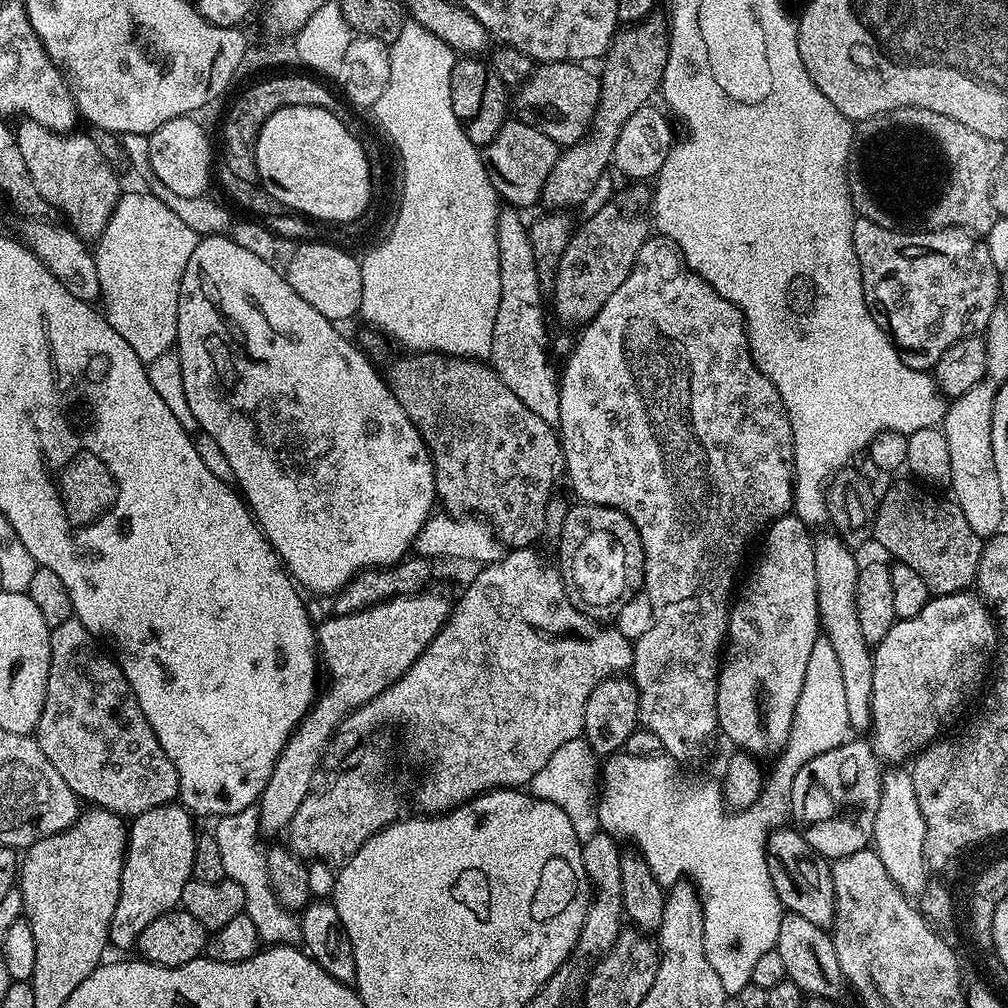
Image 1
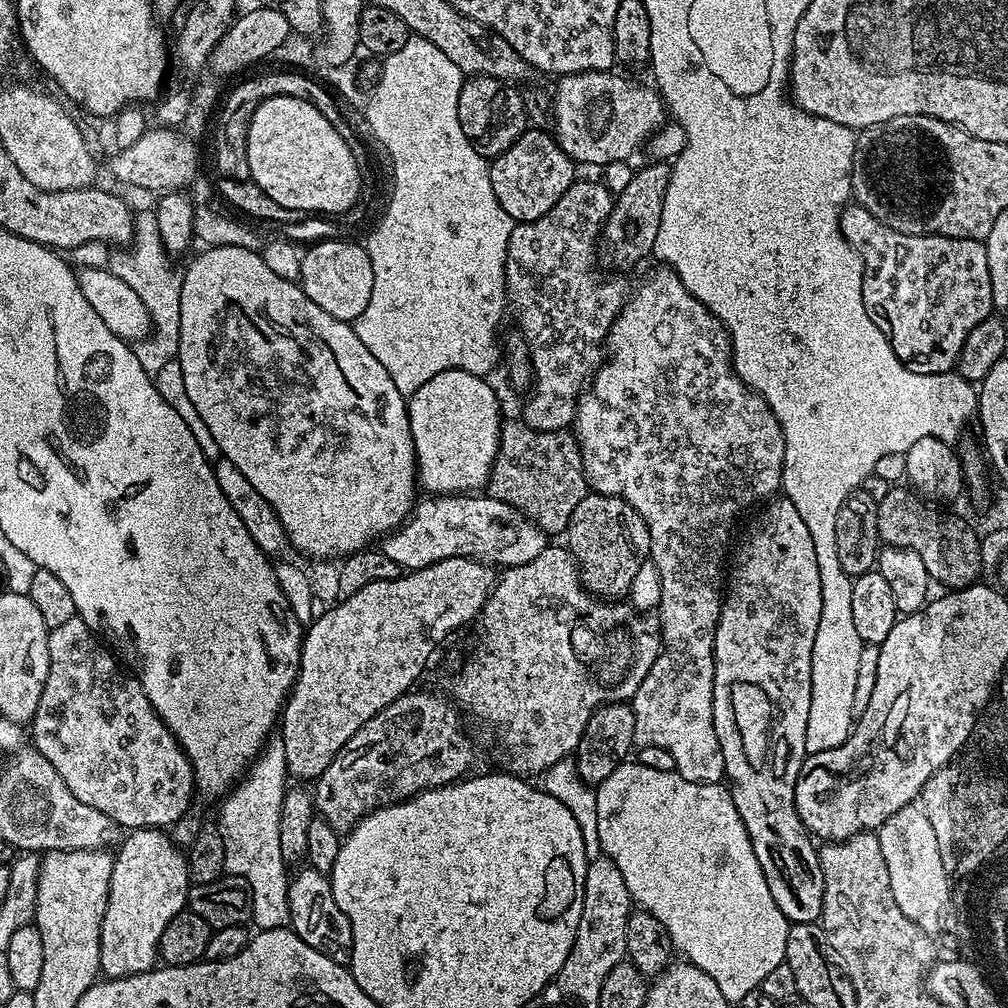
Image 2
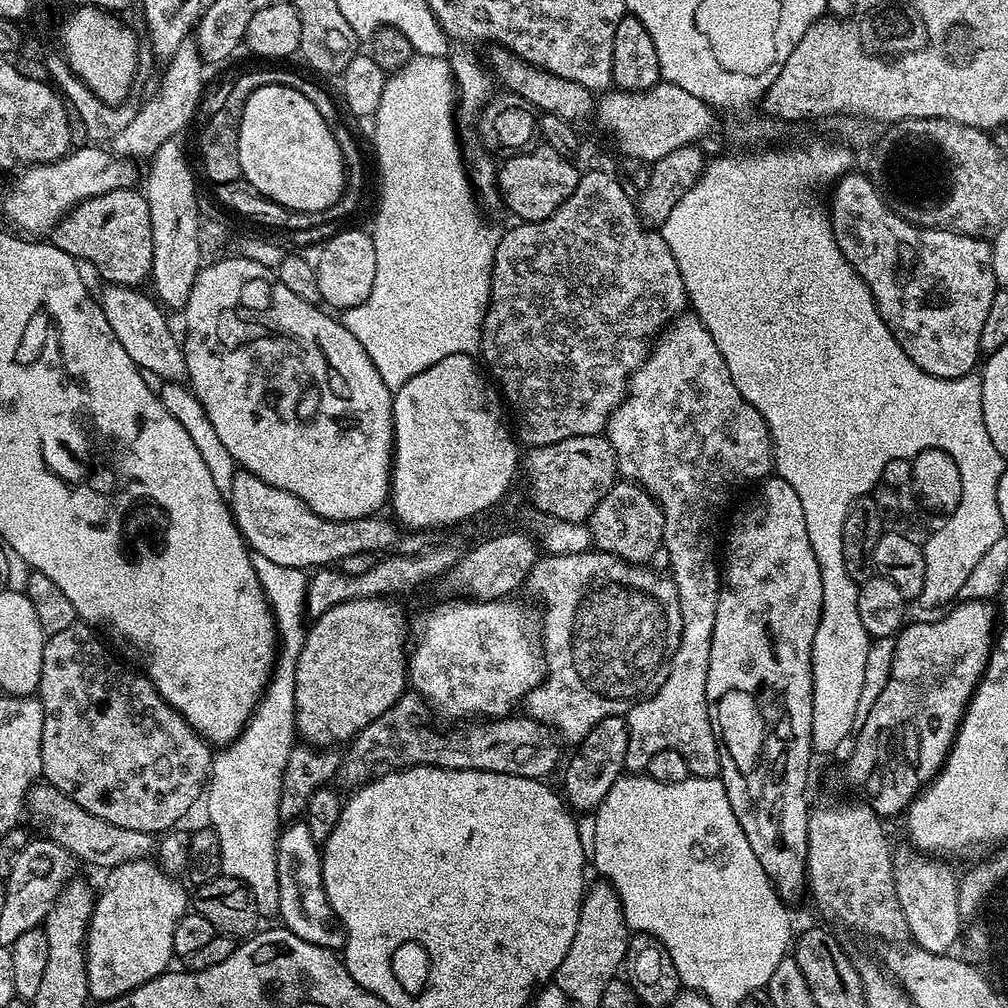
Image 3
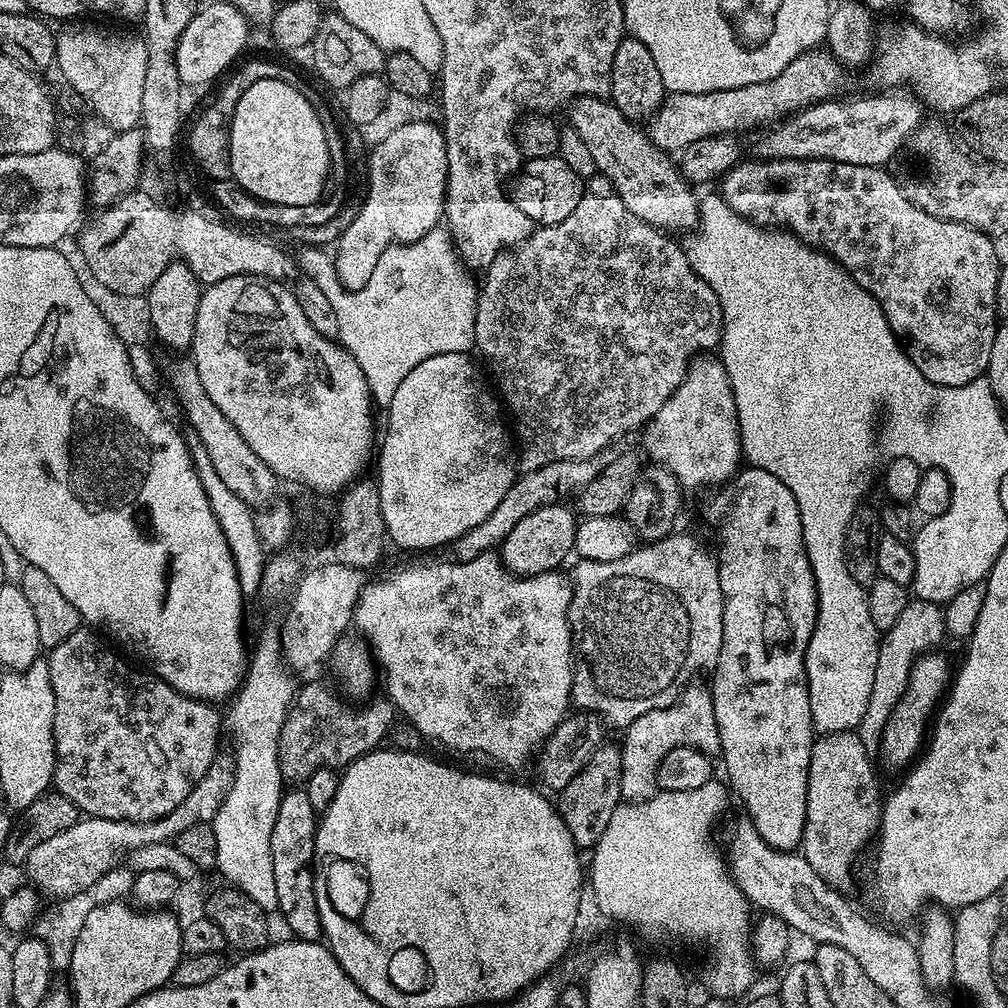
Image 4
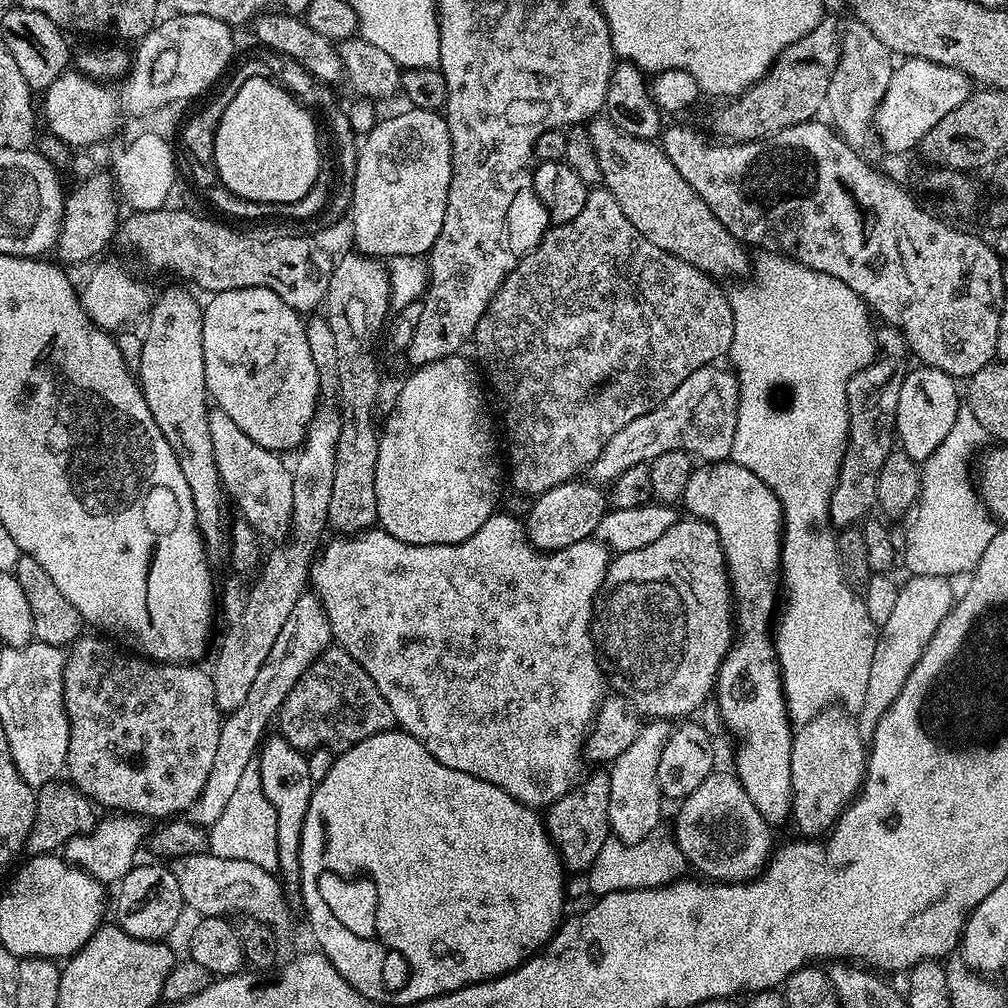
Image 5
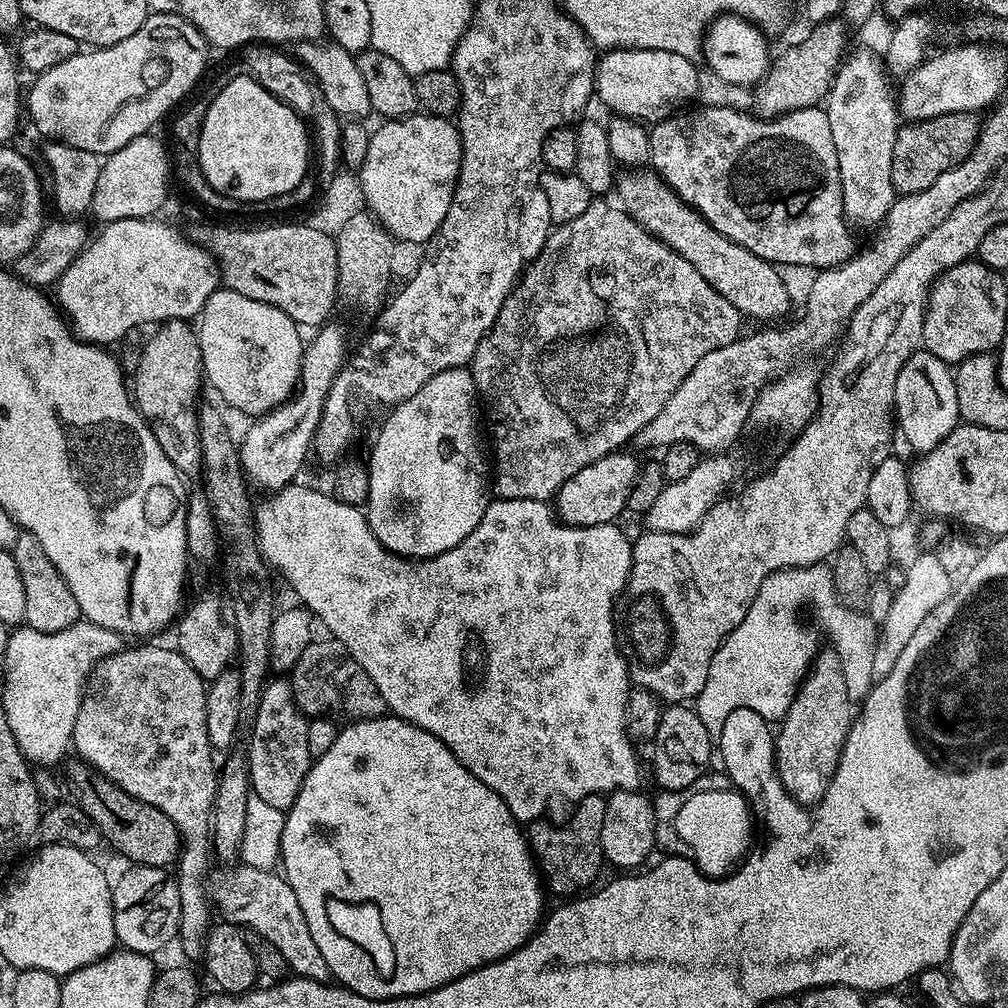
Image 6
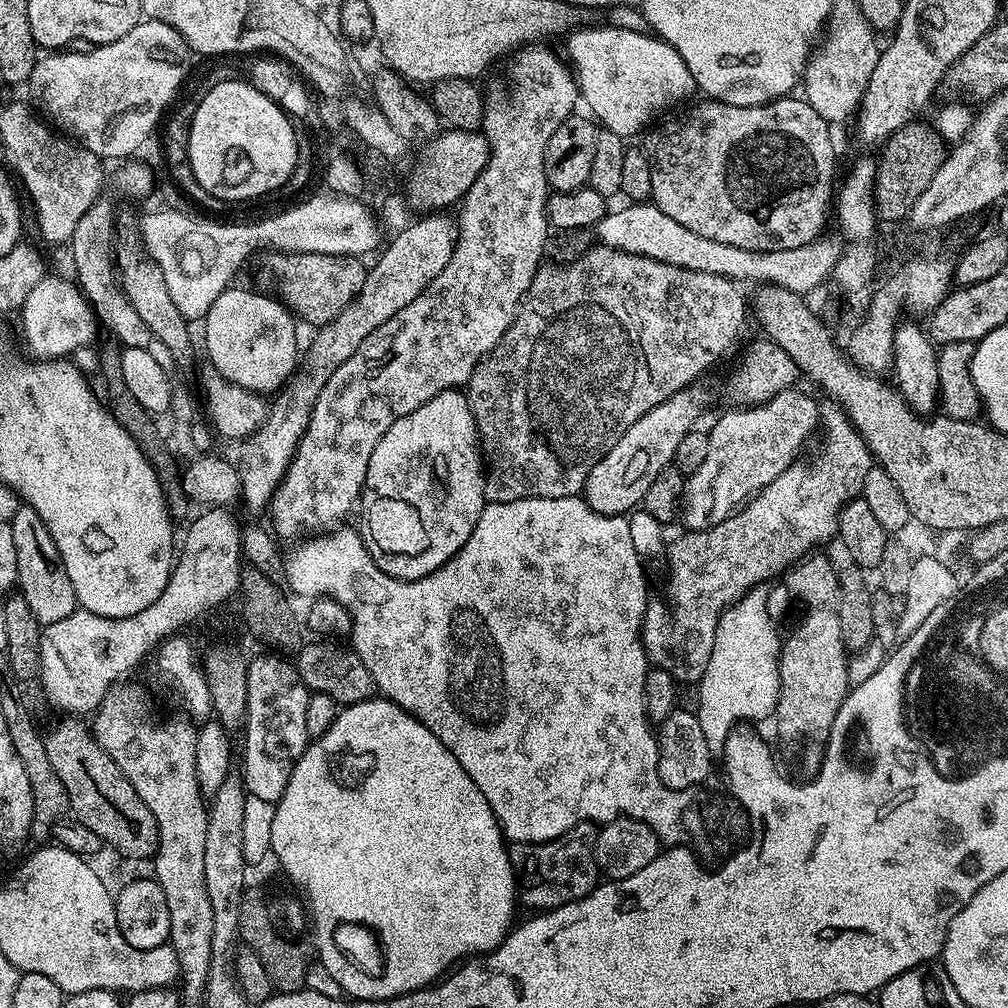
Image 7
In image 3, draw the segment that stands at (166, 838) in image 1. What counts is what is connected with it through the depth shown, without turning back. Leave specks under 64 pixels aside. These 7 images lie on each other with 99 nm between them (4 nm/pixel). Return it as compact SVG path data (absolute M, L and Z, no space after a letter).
M151 859L126 862L117 868L107 869L104 885L95 897L92 917L88 923L88 937L84 943L86 954L86 978L88 995L93 1001L103 1002L126 996L138 986L150 982L156 976L173 967L174 930L190 908L190 892L183 888L179 879L167 876L158 863Z

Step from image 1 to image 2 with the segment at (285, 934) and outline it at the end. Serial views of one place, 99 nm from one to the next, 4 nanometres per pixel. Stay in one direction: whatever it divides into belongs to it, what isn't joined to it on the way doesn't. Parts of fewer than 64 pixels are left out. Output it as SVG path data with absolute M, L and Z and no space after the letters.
M279 738L265 743L261 753L252 761L250 771L236 787L223 797L218 827L226 846L225 873L240 876L252 891L253 925L260 930L287 928L290 925L288 881L290 868L282 858L282 846L278 842L278 822L282 810L282 798L289 779L286 754Z

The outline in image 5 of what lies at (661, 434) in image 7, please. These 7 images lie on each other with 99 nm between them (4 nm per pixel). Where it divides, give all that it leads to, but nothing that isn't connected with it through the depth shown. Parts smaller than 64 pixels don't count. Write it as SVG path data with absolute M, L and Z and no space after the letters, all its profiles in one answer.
M573 478L540 493L531 501L526 513L526 531L530 543L541 552L557 552L574 542L595 537L598 522L602 522L606 511L606 492L603 487L585 480Z

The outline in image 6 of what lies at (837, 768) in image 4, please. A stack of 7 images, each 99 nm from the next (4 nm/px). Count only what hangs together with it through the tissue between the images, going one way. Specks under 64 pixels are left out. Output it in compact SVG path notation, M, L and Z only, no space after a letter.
M831 650L821 651L805 676L800 691L796 693L790 710L779 721L774 736L776 773L780 776L782 786L798 803L815 806L824 798L840 765L842 746L852 728L853 719L854 704L848 698L840 659Z

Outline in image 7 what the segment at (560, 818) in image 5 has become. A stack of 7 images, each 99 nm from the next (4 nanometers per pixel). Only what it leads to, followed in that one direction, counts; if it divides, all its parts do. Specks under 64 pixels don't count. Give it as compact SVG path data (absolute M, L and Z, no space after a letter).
M585 822L541 844L513 843L510 859L519 888L519 903L532 908L528 910L547 910L590 894L602 876L600 867L596 865L597 831L597 825Z

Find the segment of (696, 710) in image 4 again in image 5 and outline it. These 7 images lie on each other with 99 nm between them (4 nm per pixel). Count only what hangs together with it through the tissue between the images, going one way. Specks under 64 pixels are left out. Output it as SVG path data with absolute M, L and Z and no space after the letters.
M656 718L641 727L638 738L630 742L630 747L618 758L611 761L608 777L610 778L610 810L608 826L611 835L624 844L637 844L649 839L660 824L660 803L662 797L658 786L658 758L662 758L662 746L670 731L667 719Z

